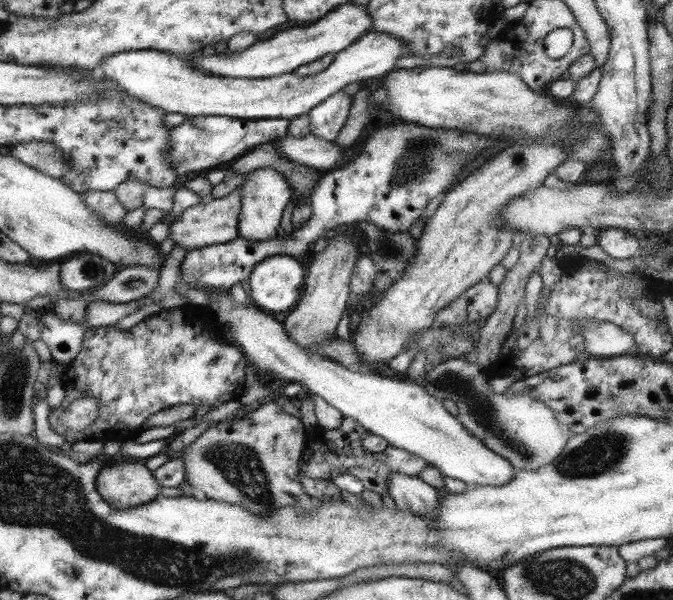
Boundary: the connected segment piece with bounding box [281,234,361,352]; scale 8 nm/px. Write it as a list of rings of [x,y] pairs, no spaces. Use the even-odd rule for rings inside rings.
[[[339,234],[339,236],[333,236],[331,240],[327,238],[327,248],[323,252],[315,254],[315,260],[311,262],[311,268],[309,268],[309,276],[305,276],[305,292],[301,296],[301,302],[281,322],[285,332],[289,334],[289,338],[299,348],[315,352],[317,344],[335,338],[335,326],[337,326],[341,314],[345,312],[347,298],[351,292],[349,276],[351,276],[357,256],[361,256],[361,254],[349,234]]]

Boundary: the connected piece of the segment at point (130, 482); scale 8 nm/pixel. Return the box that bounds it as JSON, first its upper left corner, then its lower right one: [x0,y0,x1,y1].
[97,462,157,508]

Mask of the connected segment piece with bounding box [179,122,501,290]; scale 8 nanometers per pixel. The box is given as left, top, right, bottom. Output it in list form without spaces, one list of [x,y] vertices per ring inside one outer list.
[[[387,122],[367,132],[361,154],[347,166],[325,174],[311,192],[311,218],[293,230],[291,236],[275,236],[271,240],[255,242],[237,238],[229,244],[215,244],[197,248],[185,254],[181,262],[179,278],[185,282],[197,282],[201,286],[213,286],[231,290],[233,284],[249,278],[251,270],[271,256],[295,256],[295,260],[309,248],[311,242],[325,238],[327,230],[349,224],[367,222],[387,232],[407,232],[407,228],[423,214],[429,200],[441,192],[449,192],[459,172],[463,172],[473,160],[477,160],[487,148],[501,138],[483,136],[463,130],[427,128],[405,122]]]

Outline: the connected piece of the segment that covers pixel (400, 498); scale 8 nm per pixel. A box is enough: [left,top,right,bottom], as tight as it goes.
[387,472,439,518]

